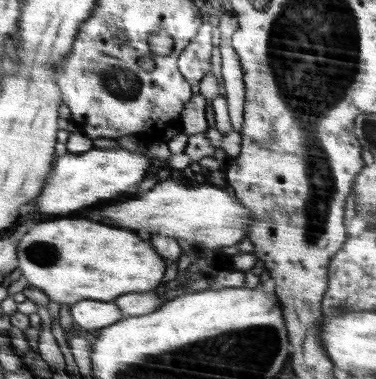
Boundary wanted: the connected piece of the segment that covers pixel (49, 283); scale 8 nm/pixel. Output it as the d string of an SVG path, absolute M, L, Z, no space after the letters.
M59 218L30 224L29 232L20 236L16 251L19 270L30 286L39 288L49 296L49 300L69 307L85 298L109 302L117 299L117 296L127 295L127 292L140 293L151 288L161 288L160 283L167 269L167 264L153 250L152 243L143 242L133 232L109 228L85 218Z

